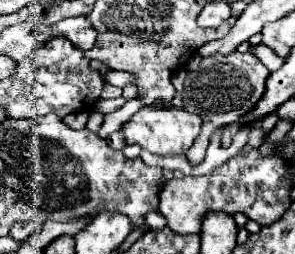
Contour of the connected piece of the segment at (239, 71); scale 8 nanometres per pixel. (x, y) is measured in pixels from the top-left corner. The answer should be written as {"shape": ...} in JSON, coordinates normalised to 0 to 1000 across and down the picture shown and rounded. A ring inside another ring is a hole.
{"shape":[[[786,201],[780,217],[719,217],[719,224],[685,224],[678,256],[664,272],[631,272],[631,319],[624,319],[624,358],[617,358],[617,406],[624,429],[644,445],[664,445],[685,461],[692,500],[678,531],[664,539],[664,563],[644,579],[631,602],[644,650],[671,650],[692,634],[698,587],[712,571],[712,531],[739,500],[780,492],[820,453],[834,453],[881,374],[895,374],[895,327],[915,295],[915,280],[854,217],[854,209],[807,209]]]}

